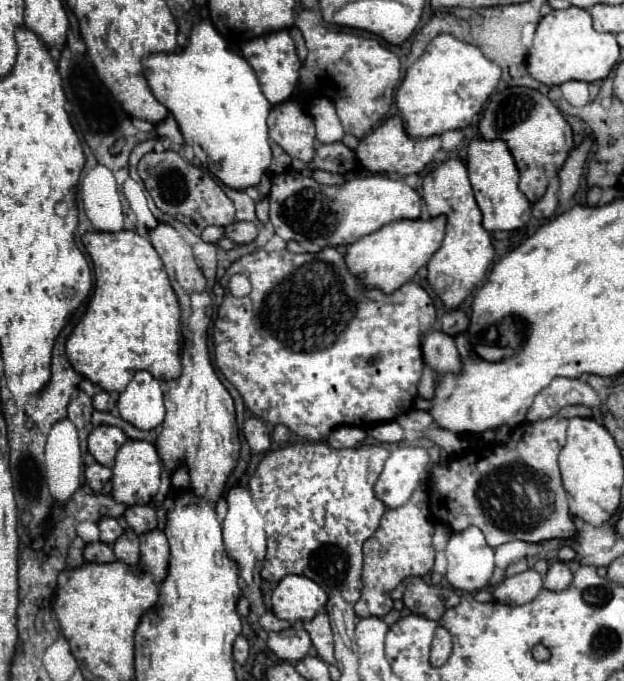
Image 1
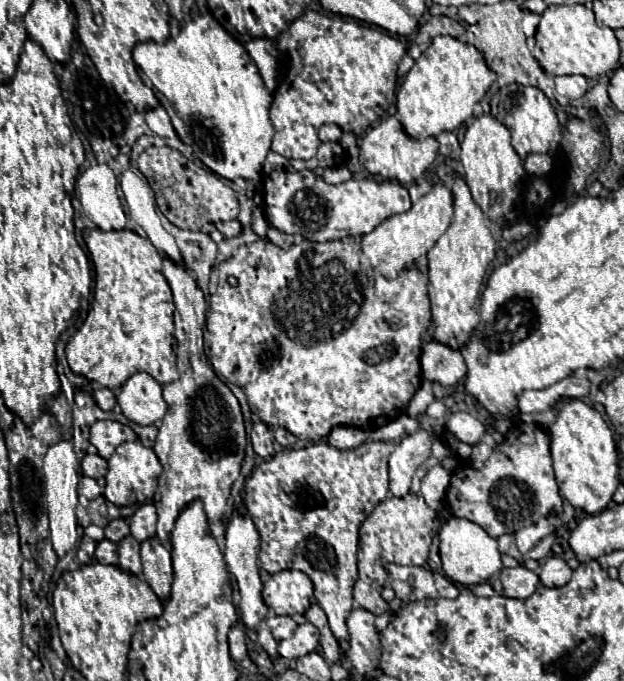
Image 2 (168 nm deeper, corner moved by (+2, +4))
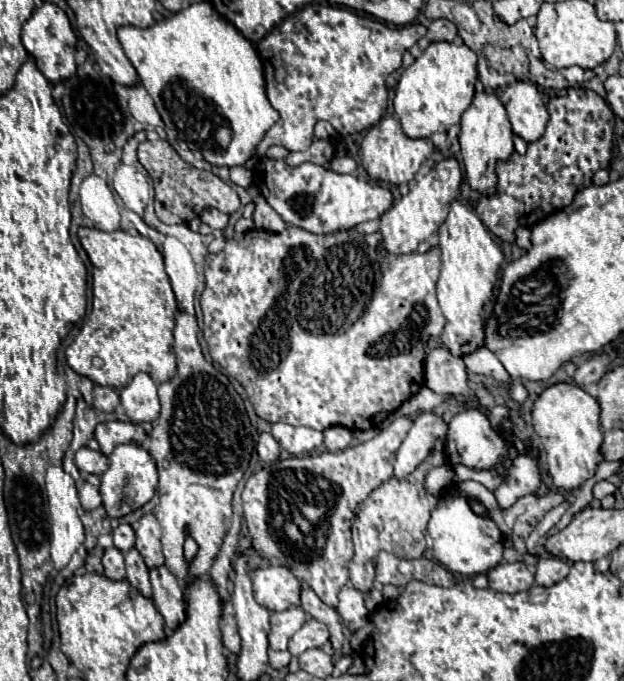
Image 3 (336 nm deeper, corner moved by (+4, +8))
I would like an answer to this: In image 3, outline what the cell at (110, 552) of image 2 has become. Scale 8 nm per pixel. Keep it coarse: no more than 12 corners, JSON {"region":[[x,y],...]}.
{"region":[[117,548],[105,550],[109,580],[125,578],[125,560]]}

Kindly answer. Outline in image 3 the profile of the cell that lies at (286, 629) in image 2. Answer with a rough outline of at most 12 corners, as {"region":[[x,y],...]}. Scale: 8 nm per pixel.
{"region":[[301,606],[271,614],[269,648],[287,650],[307,622]]}

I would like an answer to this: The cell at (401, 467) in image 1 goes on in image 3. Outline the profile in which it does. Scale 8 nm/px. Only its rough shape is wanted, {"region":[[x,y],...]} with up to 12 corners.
{"region":[[435,412],[419,414],[397,452],[395,478],[407,478],[447,434]]}

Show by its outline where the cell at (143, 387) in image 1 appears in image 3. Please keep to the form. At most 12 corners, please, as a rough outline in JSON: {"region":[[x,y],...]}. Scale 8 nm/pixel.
{"region":[[139,372],[119,392],[133,422],[153,422],[161,404],[157,384]]}

